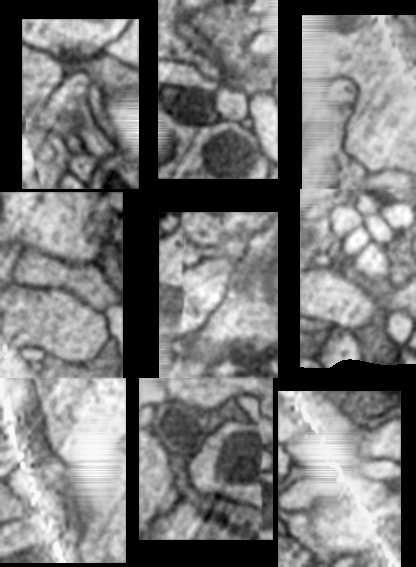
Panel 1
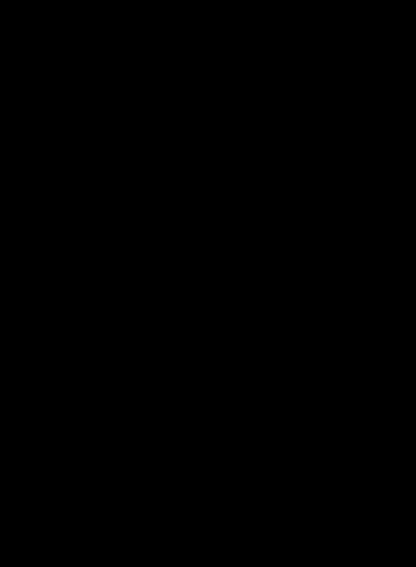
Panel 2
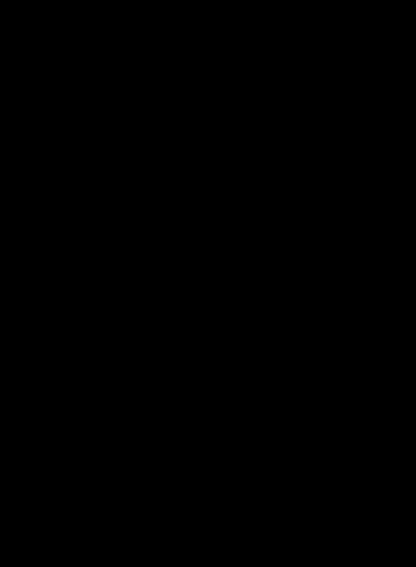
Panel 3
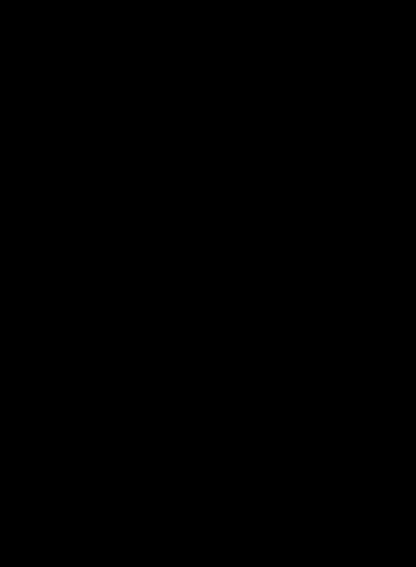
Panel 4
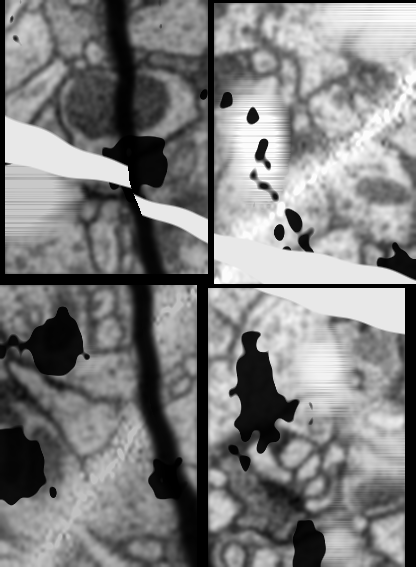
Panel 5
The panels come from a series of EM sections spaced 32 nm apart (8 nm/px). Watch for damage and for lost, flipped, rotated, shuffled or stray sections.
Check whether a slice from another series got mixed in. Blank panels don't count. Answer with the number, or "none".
none

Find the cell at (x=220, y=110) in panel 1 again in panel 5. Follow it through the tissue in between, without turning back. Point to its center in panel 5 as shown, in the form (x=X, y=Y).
(x=96, y=53)

